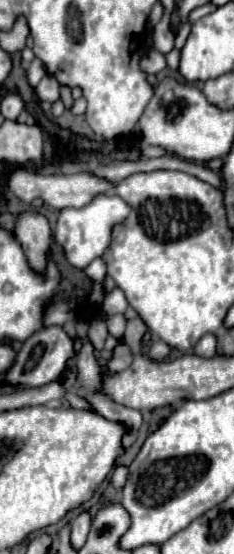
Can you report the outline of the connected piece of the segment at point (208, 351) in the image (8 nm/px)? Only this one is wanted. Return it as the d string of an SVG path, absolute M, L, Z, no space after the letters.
M207 333L207 335L203 335L201 339L199 339L199 343L195 345L195 353L199 355L199 357L215 357L217 355L217 349L215 349L215 345L217 345L217 337L213 335L213 333Z

